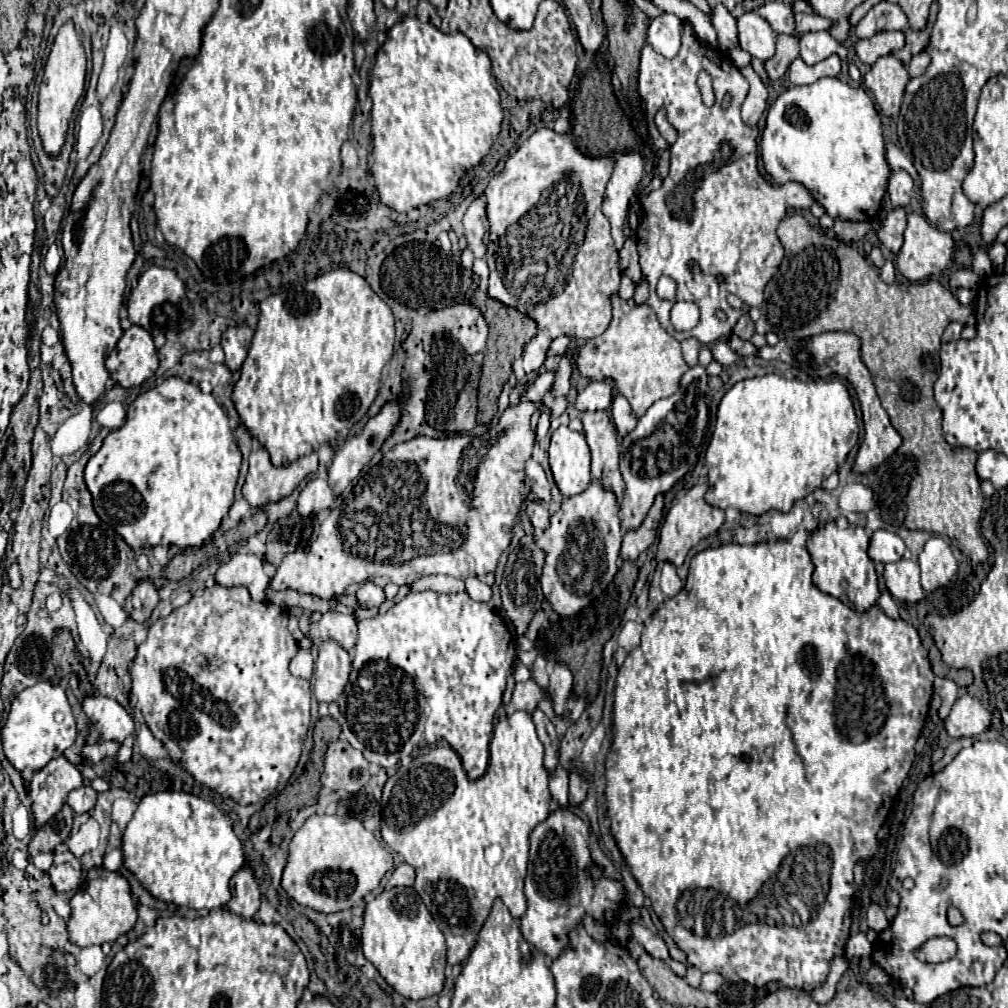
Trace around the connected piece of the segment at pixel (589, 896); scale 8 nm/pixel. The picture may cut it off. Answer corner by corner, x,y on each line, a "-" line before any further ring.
559,808
551,812
539,826
535,826
529,838
531,850
525,878
527,912
521,916
521,934
531,946
549,958
557,958
563,952
563,946
567,946
567,934
579,924
581,916
591,914
595,920
607,922
611,914
613,922
615,912
625,902
623,886
619,882
603,876
593,884
593,880
587,876
585,866
593,864
587,850
587,836
587,824
569,810

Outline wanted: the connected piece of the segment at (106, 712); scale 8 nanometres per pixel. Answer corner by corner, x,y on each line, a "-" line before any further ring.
89,696
83,700
83,712
103,740
115,740
123,744
123,740
135,732
131,714
113,698

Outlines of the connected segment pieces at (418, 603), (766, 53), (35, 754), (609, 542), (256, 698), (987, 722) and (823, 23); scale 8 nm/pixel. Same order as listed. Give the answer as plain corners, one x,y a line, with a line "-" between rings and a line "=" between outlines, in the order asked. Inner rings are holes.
425,590
425,592
411,592
401,602
397,602
393,608
389,608
385,614
377,614
373,618
361,618
357,622
357,626
359,626
359,642
351,652
353,670
349,676
349,684
345,686
345,692
339,698
339,704
343,710
343,718
339,718
343,738
353,748
361,750
363,756
371,764
377,764
383,768
395,768
397,762
401,760
401,756
411,754
413,748
417,748
421,744
421,740
425,740
425,732
429,732
427,742
431,738
437,738
437,736
449,742
449,746
459,754
463,768
469,774
469,778
475,780
475,778
483,776
487,770
487,764
489,764
489,742
493,736
493,716
503,706
505,684
507,684
509,674
513,672
513,664
515,664
515,656
517,656
517,636
507,626
507,622
487,602
477,602
469,594
439,594
439,592
=
745,12
737,20
739,44
753,58
767,62
775,54
775,32
771,24
757,12
=
39,682
19,692
11,704
9,718
1,730
3,752
19,772
23,768
31,768
33,772
41,770
45,764
59,758
69,746
73,746
75,736
77,736
75,718
67,702
65,690
59,684
51,684
51,682
-
59,712
63,714
61,722
55,718
=
597,478
585,492
565,498
561,508
551,514
551,526
535,536
535,544
545,552
541,590
559,616
577,614
609,586
619,570
621,536
617,498
=
215,584
213,588
207,588
201,596
191,598
189,604
175,608
167,618
157,620
149,628
147,640
137,646
137,656
135,656
133,668
131,668
131,702
133,702
133,708
143,714
143,720
149,726
149,730
153,732
153,736
163,742
163,746
167,748
167,752
175,764
183,764
187,768
187,772
193,774
195,780
199,780
201,784
219,792
221,796
229,796
241,806
255,804
255,802
261,802
261,800
269,798
271,794
277,794
279,790
285,788
285,784
289,782
289,778
299,762
301,748
303,748
303,742
305,742
305,736
307,736
307,730
311,724
309,680
295,678
289,672
289,662
297,654
297,650
299,650
299,644
287,630
287,612
283,608
279,608
271,602
255,602
245,586
225,588
225,586
=
969,694
961,696
947,720
945,720
945,730
951,738
969,738
969,736
979,736
991,728
997,728
995,716
975,698
=
797,12
794,13
796,30
803,36
807,32
817,32
817,30
827,30
829,26
833,26
833,20
827,20
823,16
811,16
811,14

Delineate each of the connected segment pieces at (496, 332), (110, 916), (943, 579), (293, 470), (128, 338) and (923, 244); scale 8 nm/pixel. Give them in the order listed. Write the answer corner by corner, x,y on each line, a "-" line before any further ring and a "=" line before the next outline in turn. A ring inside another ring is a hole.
487,298
485,300
485,308
483,308
483,316
487,320
487,324
491,324
491,334
489,334
489,344
487,344
487,352
485,352
485,362
483,362
483,374
479,380
479,414
477,420
483,424
489,424
497,412
497,398
501,394
503,384
509,380
511,376
511,364
513,360
517,360
525,348
525,344
537,334
537,322
533,318
529,318
527,314
503,306
499,300
=
95,870
87,882
87,888
79,888
77,894
71,898
69,906
71,906
71,920
67,924
67,930
71,942
77,944
79,948
115,942
121,934
127,934
137,922
137,908
131,896
131,886
119,872
=
933,536
925,542
923,552
919,554
919,566
921,586
925,592
935,592
937,588
949,584
957,572
957,560
941,536
=
261,446
249,456
249,472
243,486
243,496
251,506
263,508
269,502
277,502
289,496
297,484
317,470
317,452
301,456
291,464
273,466
269,452
=
131,326
125,330
105,366
111,378
123,388
139,386
143,380
153,376
159,366
157,348
151,334
141,326
=
909,214
907,230
905,230
905,244
899,252
897,268
911,282
921,282
933,274
947,270
953,262
953,252
955,252
955,242
949,232
943,232
943,230
931,226
925,220
925,216
921,216
921,214

